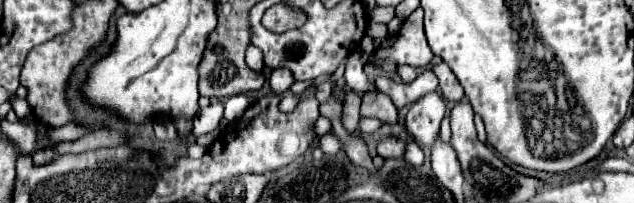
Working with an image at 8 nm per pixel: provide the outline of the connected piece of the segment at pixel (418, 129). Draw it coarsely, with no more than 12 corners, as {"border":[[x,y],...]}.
{"border":[[437,92],[419,98],[405,126],[421,146],[439,136],[445,102]]}

